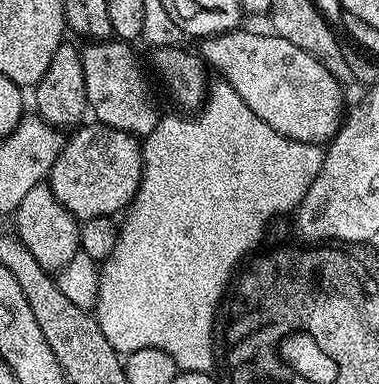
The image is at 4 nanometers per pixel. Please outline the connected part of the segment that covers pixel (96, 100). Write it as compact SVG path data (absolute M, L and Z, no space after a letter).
M118 39L98 40L86 45L82 48L81 60L90 112L102 126L145 138L157 124L159 111L151 101L147 81L130 48L132 46Z

